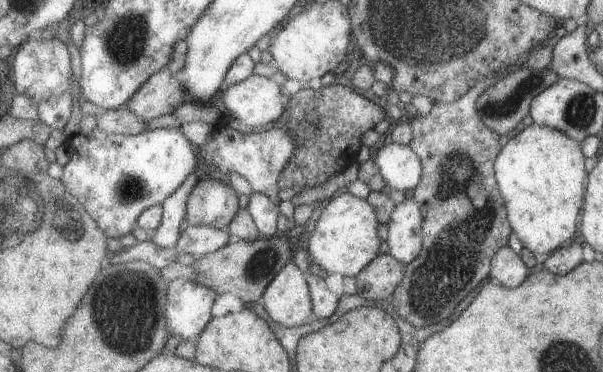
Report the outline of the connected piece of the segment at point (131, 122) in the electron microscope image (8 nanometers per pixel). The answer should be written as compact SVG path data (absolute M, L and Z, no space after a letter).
M127 106L109 109L97 116L98 130L105 130L110 134L137 135L146 132L146 121L136 116Z

